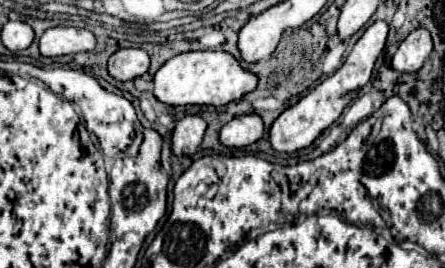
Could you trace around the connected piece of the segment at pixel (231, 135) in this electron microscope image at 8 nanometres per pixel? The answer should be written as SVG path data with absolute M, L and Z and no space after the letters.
M239 115L221 129L221 143L225 147L247 147L263 137L263 121L259 115Z

